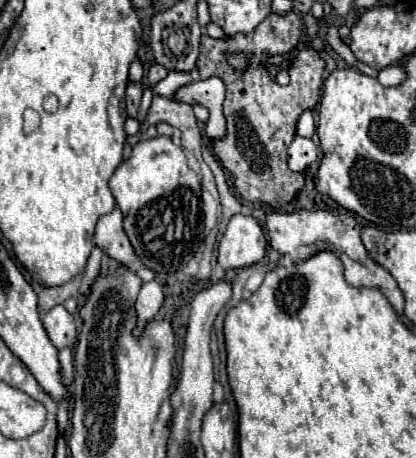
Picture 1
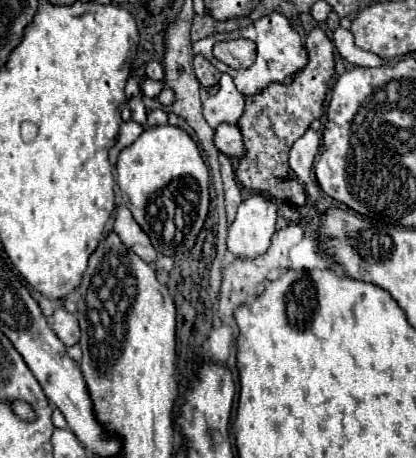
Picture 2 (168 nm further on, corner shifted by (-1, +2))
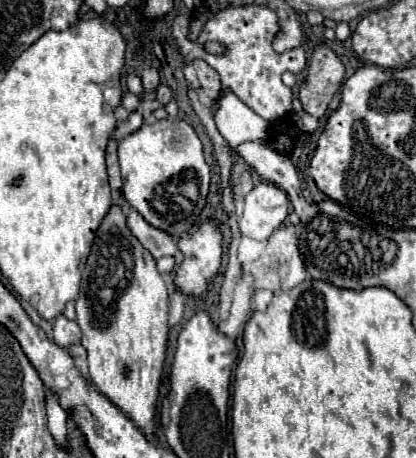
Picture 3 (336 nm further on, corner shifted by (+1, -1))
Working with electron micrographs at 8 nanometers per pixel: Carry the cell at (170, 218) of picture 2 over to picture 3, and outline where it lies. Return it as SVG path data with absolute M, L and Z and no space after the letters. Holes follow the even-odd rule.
M166 118L150 126L144 124L140 130L120 140L118 162L126 202L138 210L148 224L168 232L174 240L192 230L206 204L210 168L204 160L202 142L188 122Z

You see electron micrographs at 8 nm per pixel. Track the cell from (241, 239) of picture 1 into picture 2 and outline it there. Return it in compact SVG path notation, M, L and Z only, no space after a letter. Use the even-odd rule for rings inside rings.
M250 193L238 207L236 221L228 229L228 251L240 259L262 255L276 231L278 203L264 193Z

